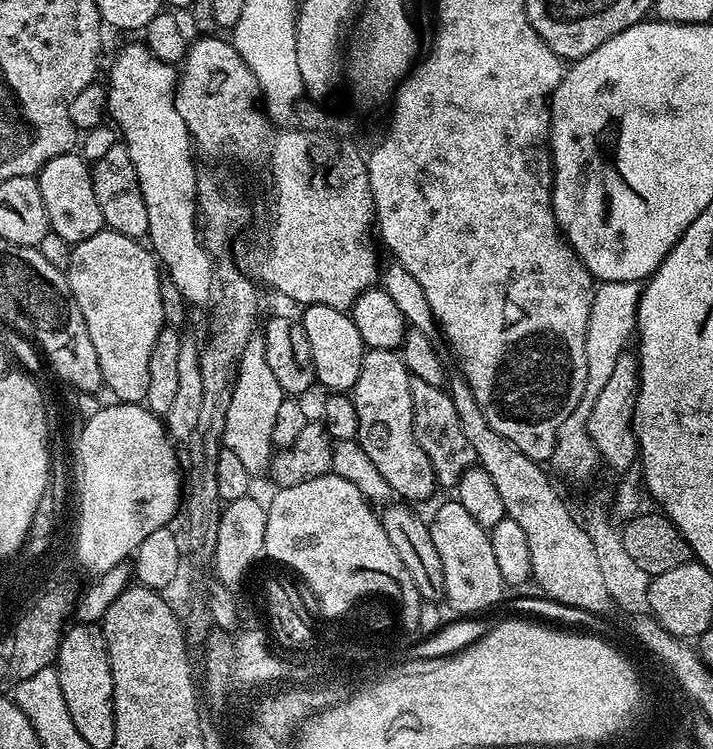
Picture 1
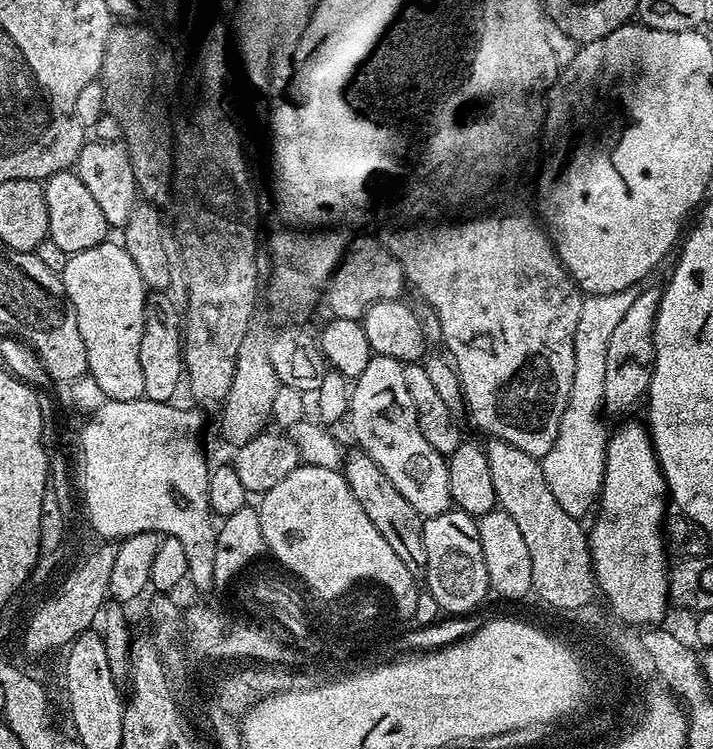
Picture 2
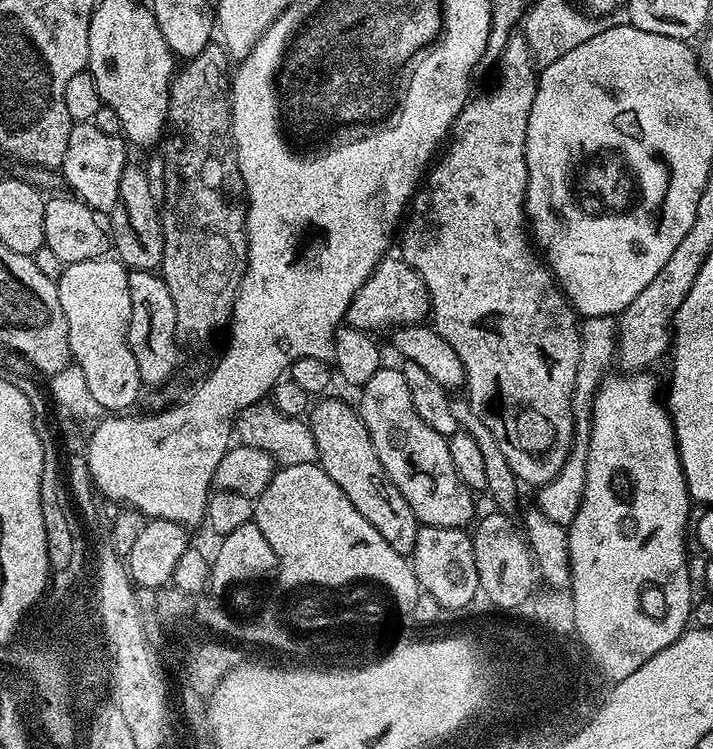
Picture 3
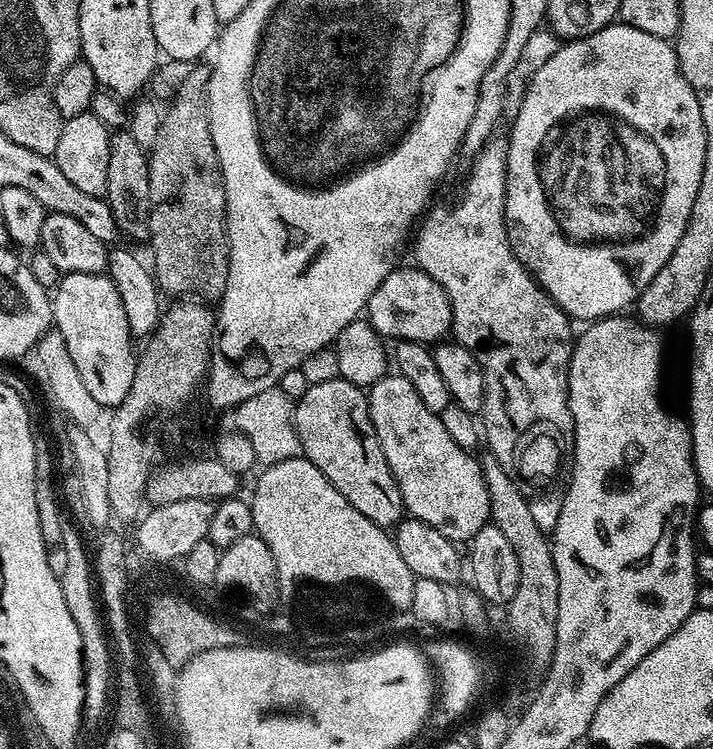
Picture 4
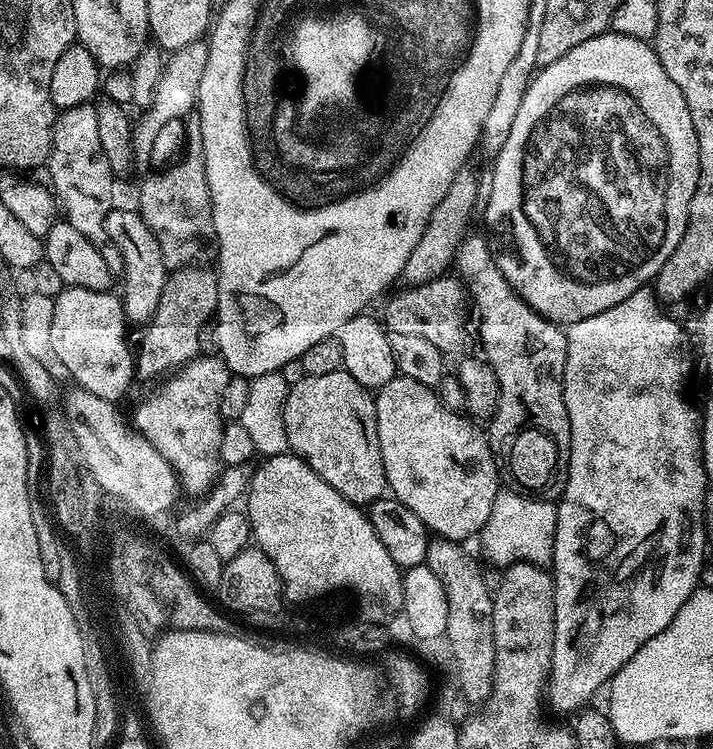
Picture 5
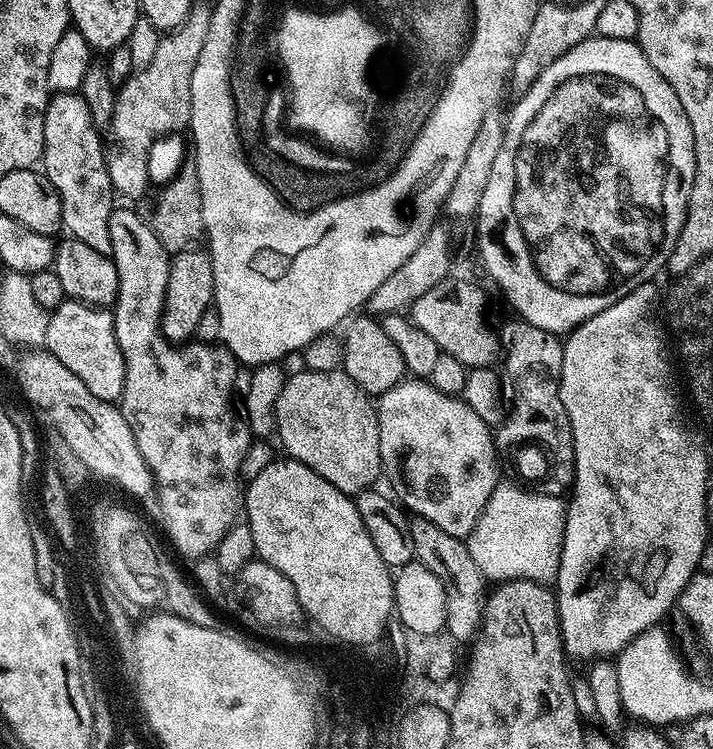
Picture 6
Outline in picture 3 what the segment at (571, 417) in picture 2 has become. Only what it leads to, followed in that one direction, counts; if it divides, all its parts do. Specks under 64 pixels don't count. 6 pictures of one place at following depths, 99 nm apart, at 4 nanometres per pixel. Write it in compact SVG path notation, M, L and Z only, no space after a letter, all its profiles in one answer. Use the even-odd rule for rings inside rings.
M611 316L587 317L581 323L580 329L580 360L578 374L575 376L575 390L572 394L573 412L573 443L568 458L563 464L562 470L551 483L543 485L537 492L536 506L540 512L546 514L552 522L564 527L572 524L574 515L581 505L582 494L586 484L586 458L588 457L589 430L592 425L592 398L604 379L606 369L611 360L615 359L616 342L618 339L618 324Z

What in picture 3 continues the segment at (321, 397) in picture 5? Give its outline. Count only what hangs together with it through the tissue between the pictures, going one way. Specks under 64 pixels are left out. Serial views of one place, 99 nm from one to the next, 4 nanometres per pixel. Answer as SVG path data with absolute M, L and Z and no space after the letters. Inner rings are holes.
M328 398L317 399L310 408L310 425L317 443L316 459L321 470L340 487L346 498L350 498L350 502L354 502L354 510L358 510L394 550L411 554L414 538L422 525L414 510L410 510L410 502L402 498L402 490L398 490L386 474L359 411L344 400L324 399Z

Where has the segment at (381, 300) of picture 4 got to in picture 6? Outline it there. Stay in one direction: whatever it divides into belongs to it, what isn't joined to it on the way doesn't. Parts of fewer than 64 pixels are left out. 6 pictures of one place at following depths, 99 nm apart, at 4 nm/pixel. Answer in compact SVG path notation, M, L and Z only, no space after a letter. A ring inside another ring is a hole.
M455 278L438 282L434 290L426 290L426 294L422 294L422 298L412 304L410 319L418 326L418 330L430 334L430 338L438 342L443 355L458 358L465 368L486 368L497 363L498 336L492 333L484 317L484 292L478 285Z

